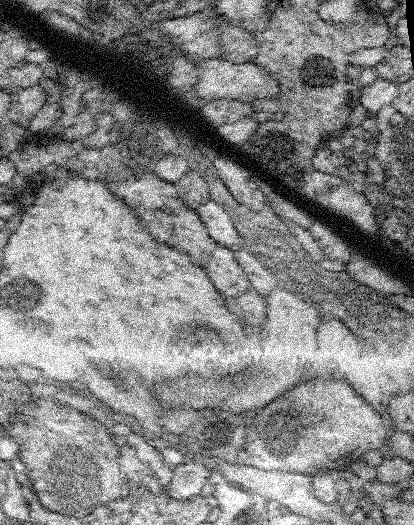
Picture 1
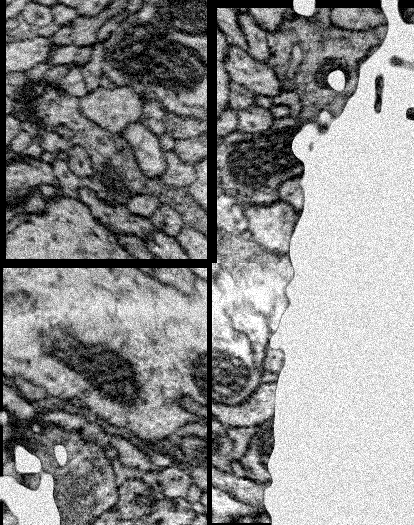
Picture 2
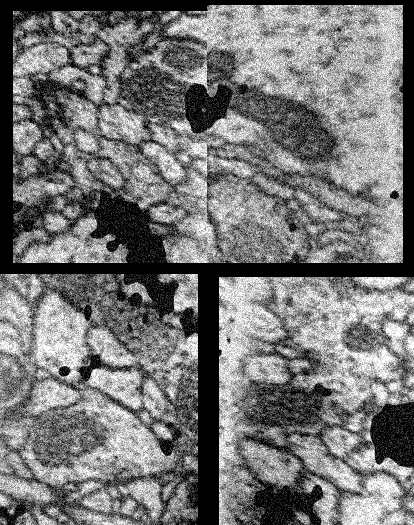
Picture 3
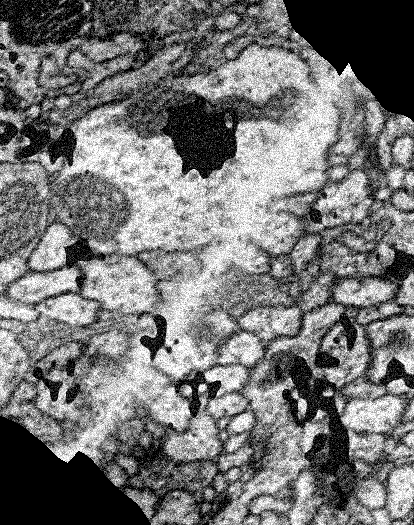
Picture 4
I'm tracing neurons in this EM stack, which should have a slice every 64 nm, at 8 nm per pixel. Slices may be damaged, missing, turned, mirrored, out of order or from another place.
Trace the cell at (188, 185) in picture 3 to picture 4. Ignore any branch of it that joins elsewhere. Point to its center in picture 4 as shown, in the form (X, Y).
(320, 292)

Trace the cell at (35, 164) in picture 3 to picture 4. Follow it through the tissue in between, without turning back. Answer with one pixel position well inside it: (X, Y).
(402, 150)

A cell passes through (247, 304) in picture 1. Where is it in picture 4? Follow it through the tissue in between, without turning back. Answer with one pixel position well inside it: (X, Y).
(163, 264)

